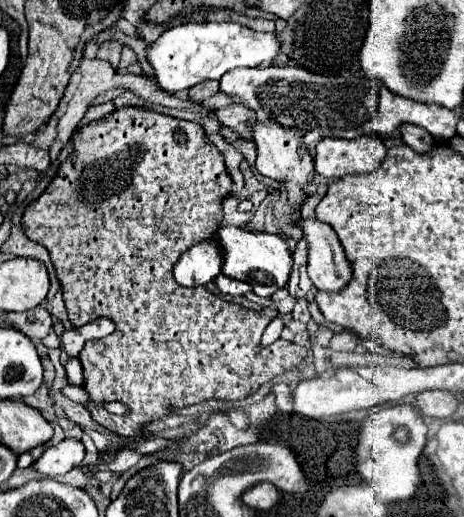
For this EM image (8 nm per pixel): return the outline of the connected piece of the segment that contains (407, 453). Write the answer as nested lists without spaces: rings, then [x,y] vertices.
[[[388,405],[382,407],[376,415],[368,417],[358,447],[358,469],[376,489],[384,501],[404,501],[410,499],[422,485],[418,471],[418,457],[426,443],[426,423],[422,415],[412,405]]]

